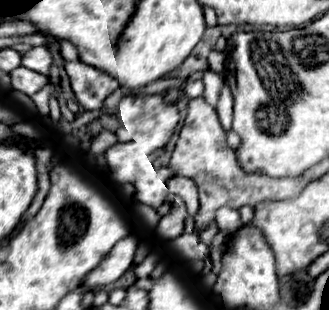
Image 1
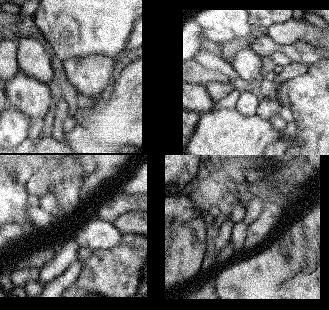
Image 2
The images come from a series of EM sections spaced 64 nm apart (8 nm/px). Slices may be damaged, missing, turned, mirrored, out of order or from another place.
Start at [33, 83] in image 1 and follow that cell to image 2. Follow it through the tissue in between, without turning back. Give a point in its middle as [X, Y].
[27, 96]

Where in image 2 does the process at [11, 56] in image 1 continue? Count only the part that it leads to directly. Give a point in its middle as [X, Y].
[4, 57]

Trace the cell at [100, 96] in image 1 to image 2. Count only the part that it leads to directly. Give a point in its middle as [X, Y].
[90, 78]

